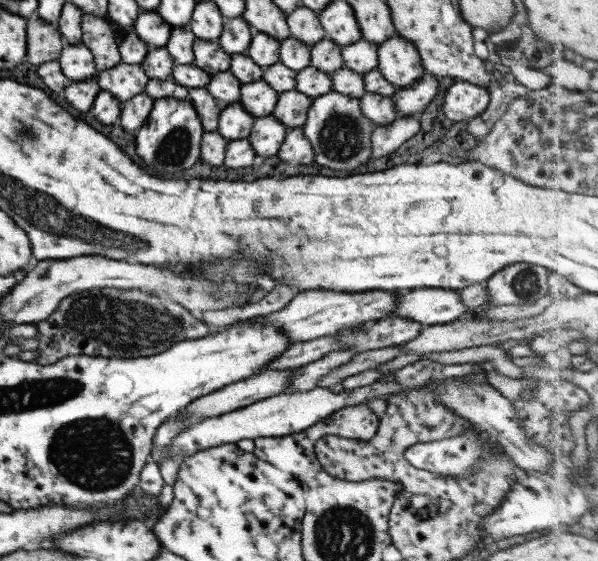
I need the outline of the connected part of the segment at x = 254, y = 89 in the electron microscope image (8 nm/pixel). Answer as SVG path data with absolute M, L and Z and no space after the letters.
M262 79L250 84L240 84L239 104L251 116L261 118L272 114L278 93Z

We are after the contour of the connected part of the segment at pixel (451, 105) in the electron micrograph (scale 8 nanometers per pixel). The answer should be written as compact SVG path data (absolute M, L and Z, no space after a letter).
M454 80L448 86L441 110L453 122L468 121L480 115L488 106L490 97L488 90L481 85Z

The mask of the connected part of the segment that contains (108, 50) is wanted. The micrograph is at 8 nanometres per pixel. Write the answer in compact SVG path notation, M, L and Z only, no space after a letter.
M82 14L81 32L80 42L90 50L97 73L110 70L120 64L115 34L109 28L106 17Z

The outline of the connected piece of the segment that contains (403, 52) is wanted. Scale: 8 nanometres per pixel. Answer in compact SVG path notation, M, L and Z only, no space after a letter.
M398 35L377 45L376 70L395 89L415 85L425 76L415 46Z

